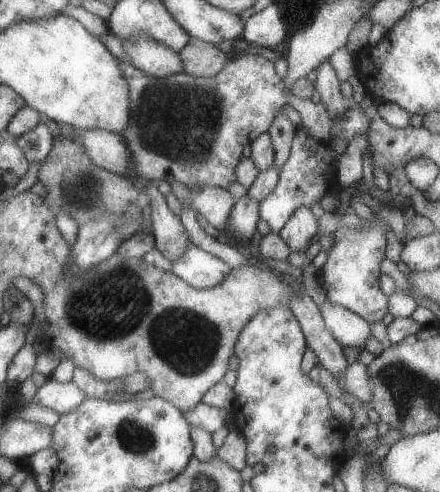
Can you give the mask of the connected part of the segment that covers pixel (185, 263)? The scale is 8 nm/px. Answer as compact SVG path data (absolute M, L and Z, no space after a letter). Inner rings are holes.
M188 244L186 252L174 260L172 273L197 289L214 288L230 274L231 266L214 254Z

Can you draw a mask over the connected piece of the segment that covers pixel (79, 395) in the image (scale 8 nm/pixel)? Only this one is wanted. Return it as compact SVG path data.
M49 378L41 388L38 388L33 398L60 414L66 414L78 408L86 400L86 394L82 393L73 380L62 384L54 378Z

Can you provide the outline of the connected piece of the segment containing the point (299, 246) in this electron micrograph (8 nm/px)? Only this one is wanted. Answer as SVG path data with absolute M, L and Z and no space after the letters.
M300 206L278 234L293 251L307 251L320 233L316 216L307 206Z

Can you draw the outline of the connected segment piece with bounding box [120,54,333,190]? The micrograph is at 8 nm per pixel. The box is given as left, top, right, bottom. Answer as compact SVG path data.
M261 55L238 56L229 60L220 74L208 78L193 77L184 71L168 78L154 78L126 62L120 61L120 66L130 90L130 122L123 135L126 138L126 148L130 150L130 164L134 166L134 172L140 179L155 182L175 180L190 188L215 186L228 190L230 184L237 181L236 167L243 157L244 146L268 131L278 110L288 103L300 113L301 125L311 136L331 142L330 126L333 122L326 106L321 102L313 103L311 98L298 98L290 90L286 90L283 78L276 72L275 62Z

